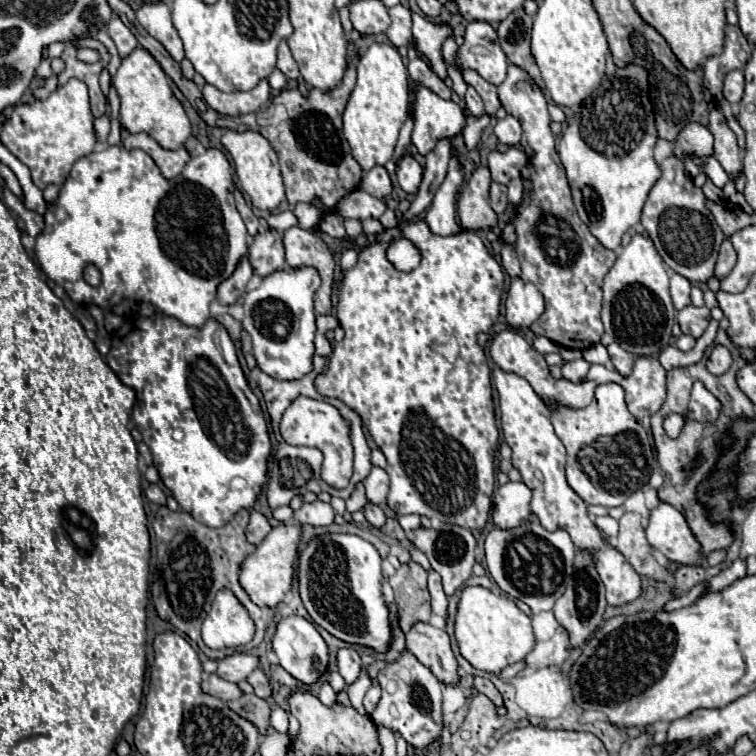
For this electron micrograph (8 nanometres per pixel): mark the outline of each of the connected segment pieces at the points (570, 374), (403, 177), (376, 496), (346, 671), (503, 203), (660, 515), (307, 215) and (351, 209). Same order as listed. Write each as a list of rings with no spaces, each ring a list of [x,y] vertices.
[[[578,359],[578,361],[572,361],[572,363],[564,363],[562,365],[562,375],[570,381],[580,381],[586,373],[588,373],[588,363],[584,359]]]
[[[406,153],[400,161],[398,161],[398,169],[396,169],[396,177],[398,177],[398,183],[400,187],[408,193],[408,195],[414,195],[420,187],[420,181],[422,181],[422,167],[418,165],[418,161]]]
[[[372,467],[370,475],[364,479],[364,487],[366,487],[366,497],[370,503],[376,503],[376,505],[382,505],[386,503],[386,495],[388,495],[388,485],[390,485],[390,479],[388,479],[388,473],[380,467]]]
[[[348,647],[340,649],[338,651],[338,671],[344,677],[346,685],[352,685],[360,677],[360,671],[362,671],[360,655],[354,649],[348,649]]]
[[[492,183],[490,185],[490,205],[496,213],[504,213],[504,209],[508,207],[508,199],[506,199],[506,185],[500,183]]]
[[[668,503],[650,511],[646,537],[654,549],[680,565],[702,565],[700,543],[694,539],[684,515]]]
[[[318,201],[316,203],[298,203],[294,211],[298,225],[302,229],[312,229],[318,223],[318,219],[322,217],[322,213],[324,213],[324,207]]]
[[[358,189],[340,201],[336,211],[346,219],[360,219],[360,221],[370,219],[370,217],[378,219],[386,211],[386,203],[380,199],[374,199],[372,195],[366,195],[366,191]]]

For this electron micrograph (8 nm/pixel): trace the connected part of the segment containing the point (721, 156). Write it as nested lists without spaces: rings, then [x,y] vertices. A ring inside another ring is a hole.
[[[712,109],[710,111],[708,131],[714,135],[714,157],[720,161],[722,169],[732,179],[740,177],[740,173],[742,173],[740,147],[736,143],[736,135],[726,125],[726,119],[724,119],[724,115],[718,109]]]

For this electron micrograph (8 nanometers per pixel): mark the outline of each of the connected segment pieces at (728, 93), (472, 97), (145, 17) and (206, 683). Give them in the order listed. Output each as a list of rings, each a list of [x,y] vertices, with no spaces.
[[[730,71],[730,75],[726,75],[724,79],[724,97],[736,105],[740,103],[744,93],[744,73],[742,71]]]
[[[468,87],[468,91],[466,91],[466,105],[474,117],[484,115],[484,103],[482,103],[480,95],[474,91],[474,87]]]
[[[142,3],[142,7],[136,9],[136,19],[152,37],[156,37],[166,47],[166,51],[178,63],[184,59],[182,39],[178,37],[178,31],[172,25],[168,5],[164,5],[164,3]]]
[[[202,675],[202,691],[210,693],[222,701],[230,701],[230,699],[240,699],[242,697],[242,689],[236,683],[230,683],[218,675]]]

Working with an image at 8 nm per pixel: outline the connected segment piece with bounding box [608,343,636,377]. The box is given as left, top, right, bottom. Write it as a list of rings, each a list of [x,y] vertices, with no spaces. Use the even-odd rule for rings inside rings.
[[[618,343],[608,345],[608,353],[610,353],[610,359],[612,359],[614,369],[616,369],[622,377],[630,375],[630,371],[632,371],[632,365],[634,365],[634,359],[636,359],[636,357],[634,357],[632,353],[624,351]]]

